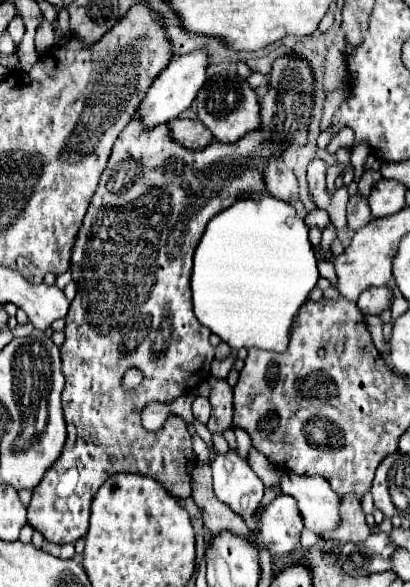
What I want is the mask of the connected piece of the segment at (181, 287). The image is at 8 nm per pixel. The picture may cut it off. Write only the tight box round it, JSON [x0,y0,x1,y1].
[27,55,313,543]

